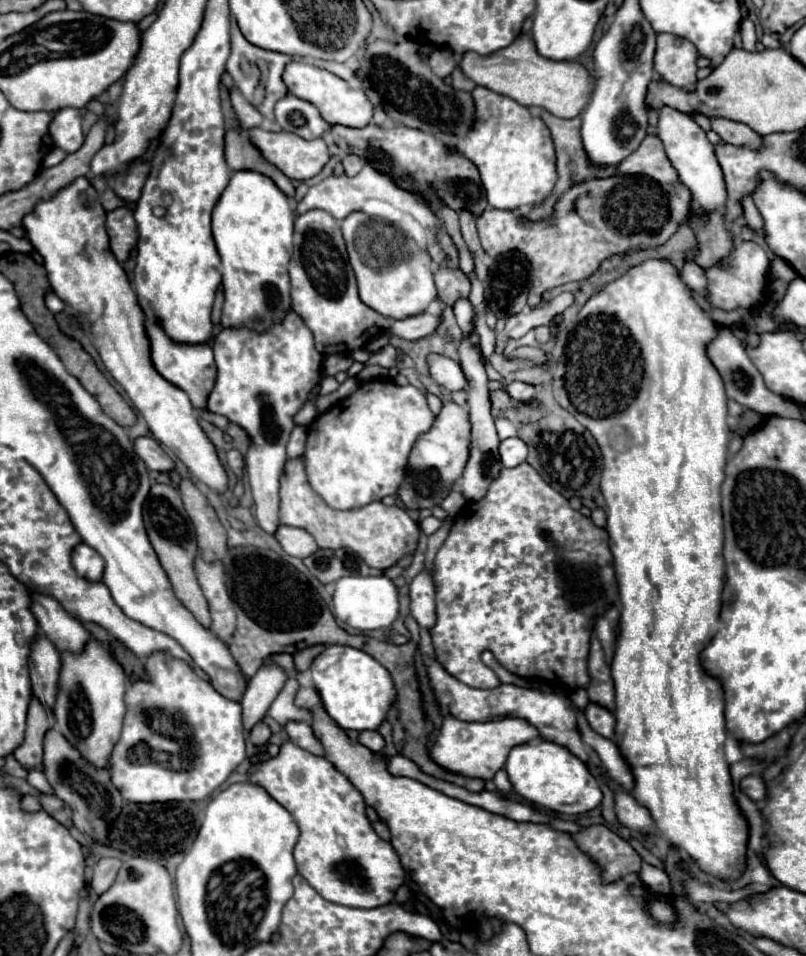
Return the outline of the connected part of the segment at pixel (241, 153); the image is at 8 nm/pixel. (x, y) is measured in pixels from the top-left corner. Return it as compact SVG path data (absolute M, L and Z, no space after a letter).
M230 129L226 133L226 161L232 171L254 169L254 171L268 175L280 187L280 191L284 191L290 199L294 197L294 183L286 175L282 175L278 167L274 167L272 163L264 159L258 147L250 143L250 137L244 129Z

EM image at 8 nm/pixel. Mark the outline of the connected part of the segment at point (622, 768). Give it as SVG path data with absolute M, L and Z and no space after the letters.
M578 711L578 729L580 729L582 741L586 745L590 745L596 753L600 753L600 761L602 761L604 769L608 771L608 775L614 781L618 781L624 791L632 793L632 789L634 789L634 775L630 775L630 767L628 767L624 755L620 753L618 745L614 741L606 739L606 737L594 733L580 711Z

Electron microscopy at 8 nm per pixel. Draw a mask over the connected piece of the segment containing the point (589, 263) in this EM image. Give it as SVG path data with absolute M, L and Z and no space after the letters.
M648 135L642 145L618 165L614 177L586 181L564 193L552 219L530 223L512 211L488 209L478 217L476 227L486 253L500 255L510 249L520 249L530 259L536 273L528 305L536 307L542 291L586 279L614 253L662 245L676 233L678 225L686 221L688 211L688 189L678 183L676 169L670 165L662 141Z

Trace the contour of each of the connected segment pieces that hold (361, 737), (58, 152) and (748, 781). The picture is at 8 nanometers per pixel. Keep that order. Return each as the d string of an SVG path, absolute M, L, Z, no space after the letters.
M362 731L362 733L358 733L358 739L356 741L360 745L368 747L374 753L378 753L384 747L384 739L382 739L382 735L378 731Z
M54 147L46 157L44 157L44 161L42 161L42 165L44 167L54 167L54 165L58 165L64 157L66 157L68 153L64 151L64 149L60 149L60 147Z
M754 775L744 777L740 781L740 787L742 787L744 795L750 797L752 801L762 801L766 797L766 785L764 785L764 781L760 777L754 777Z

